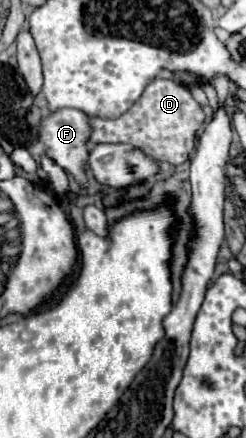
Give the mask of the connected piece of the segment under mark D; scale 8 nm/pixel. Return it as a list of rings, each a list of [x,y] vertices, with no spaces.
[[[155,78],[145,88],[143,96],[119,118],[103,120],[103,118],[89,118],[91,124],[91,144],[109,142],[109,144],[131,144],[145,152],[147,156],[169,162],[169,164],[183,164],[191,158],[195,150],[195,136],[197,130],[203,128],[203,110],[191,96],[189,88],[175,80],[161,80]]]

